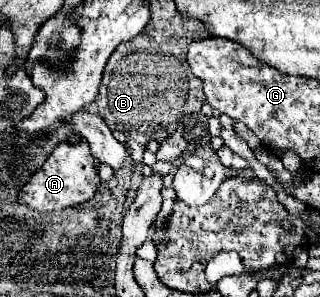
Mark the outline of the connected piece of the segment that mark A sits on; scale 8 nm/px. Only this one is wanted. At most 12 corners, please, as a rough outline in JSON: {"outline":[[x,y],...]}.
{"outline":[[85,141],[59,143],[19,189],[45,213],[89,201],[101,179]]}

